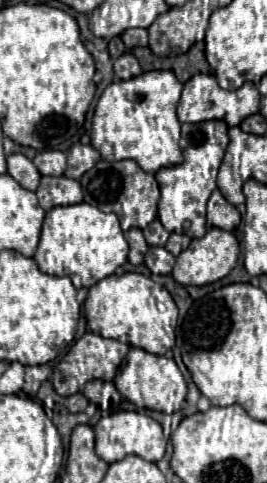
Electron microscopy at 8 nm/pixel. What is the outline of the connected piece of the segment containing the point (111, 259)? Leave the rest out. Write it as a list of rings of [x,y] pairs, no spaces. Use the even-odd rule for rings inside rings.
[[[81,202],[81,204],[71,204],[71,206],[57,206],[47,212],[45,222],[43,222],[43,230],[41,230],[39,248],[33,258],[39,264],[41,272],[51,274],[51,276],[69,276],[73,280],[73,286],[79,290],[81,286],[91,288],[99,280],[111,276],[117,270],[117,266],[121,266],[127,260],[127,252],[129,252],[129,246],[127,246],[127,240],[123,236],[117,216],[105,214],[99,208]]]

